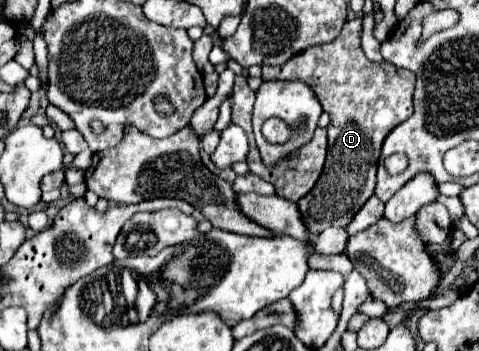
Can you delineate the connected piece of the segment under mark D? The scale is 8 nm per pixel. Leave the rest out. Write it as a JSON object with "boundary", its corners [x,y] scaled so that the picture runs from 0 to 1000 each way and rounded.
{"boundary":[[[756,48],[727,60],[693,123],[647,134],[580,191],[547,191],[547,225],[626,225],[660,265],[689,328],[685,447],[664,521],[622,573],[622,601],[647,664],[676,647],[727,647],[735,618],[772,567],[785,527],[785,481],[806,385],[860,328],[864,208],[814,179],[777,179],[752,134]]]}

